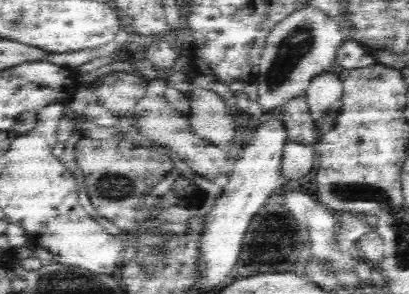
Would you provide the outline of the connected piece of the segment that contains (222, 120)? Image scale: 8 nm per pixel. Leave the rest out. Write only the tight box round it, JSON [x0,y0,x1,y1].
[186,87,234,143]

